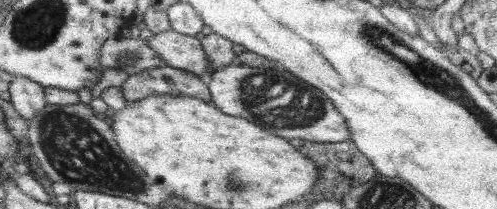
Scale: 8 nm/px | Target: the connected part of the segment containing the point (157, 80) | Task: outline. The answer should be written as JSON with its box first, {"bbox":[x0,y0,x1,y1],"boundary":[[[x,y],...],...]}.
{"bbox":[120,64,212,103],"boundary":[[[165,64],[129,75],[120,88],[127,103],[150,94],[191,96],[212,102],[206,78]]]}

